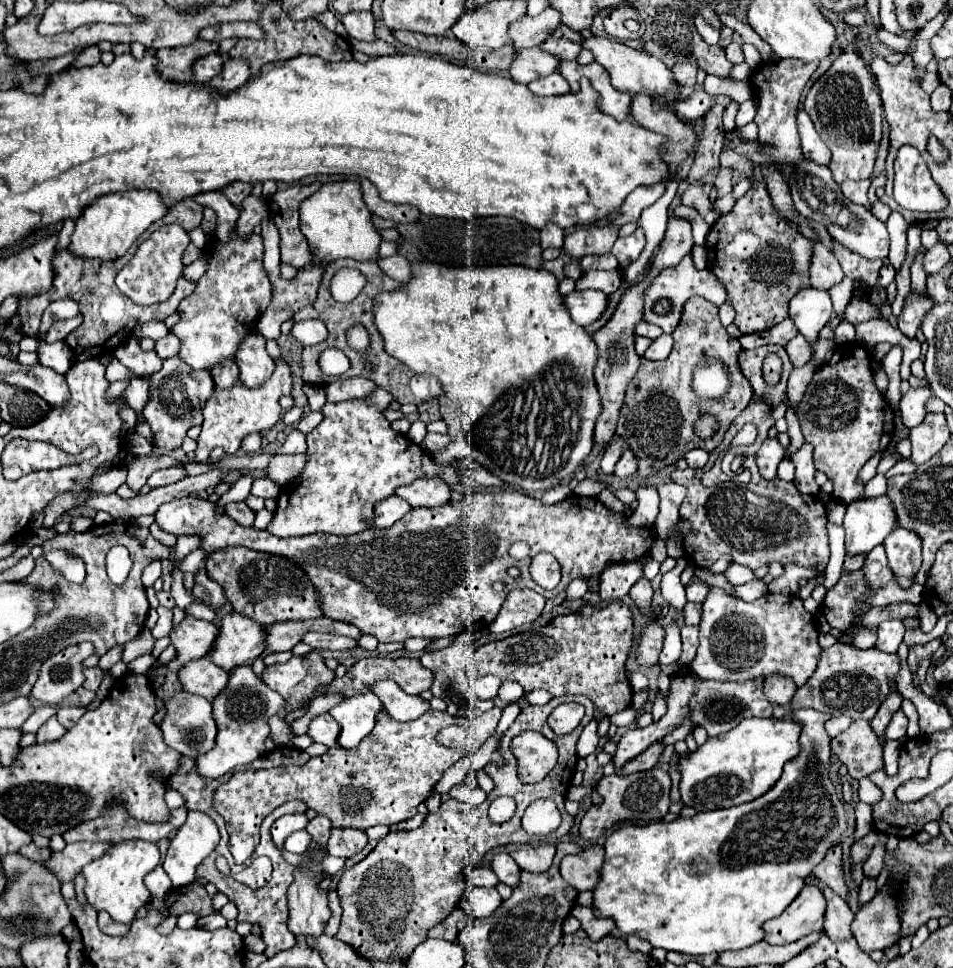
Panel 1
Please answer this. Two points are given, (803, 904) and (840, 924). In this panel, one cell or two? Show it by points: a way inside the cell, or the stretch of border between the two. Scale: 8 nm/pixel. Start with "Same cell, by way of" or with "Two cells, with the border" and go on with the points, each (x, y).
Two cells, with the border (805, 885), (815, 885), (823, 891), (824, 899), (827, 903), (823, 920), (823, 932)

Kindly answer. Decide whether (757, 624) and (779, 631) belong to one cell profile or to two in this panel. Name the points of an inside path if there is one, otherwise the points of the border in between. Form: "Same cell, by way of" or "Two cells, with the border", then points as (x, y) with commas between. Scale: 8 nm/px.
Same cell, by way of (770, 627)

